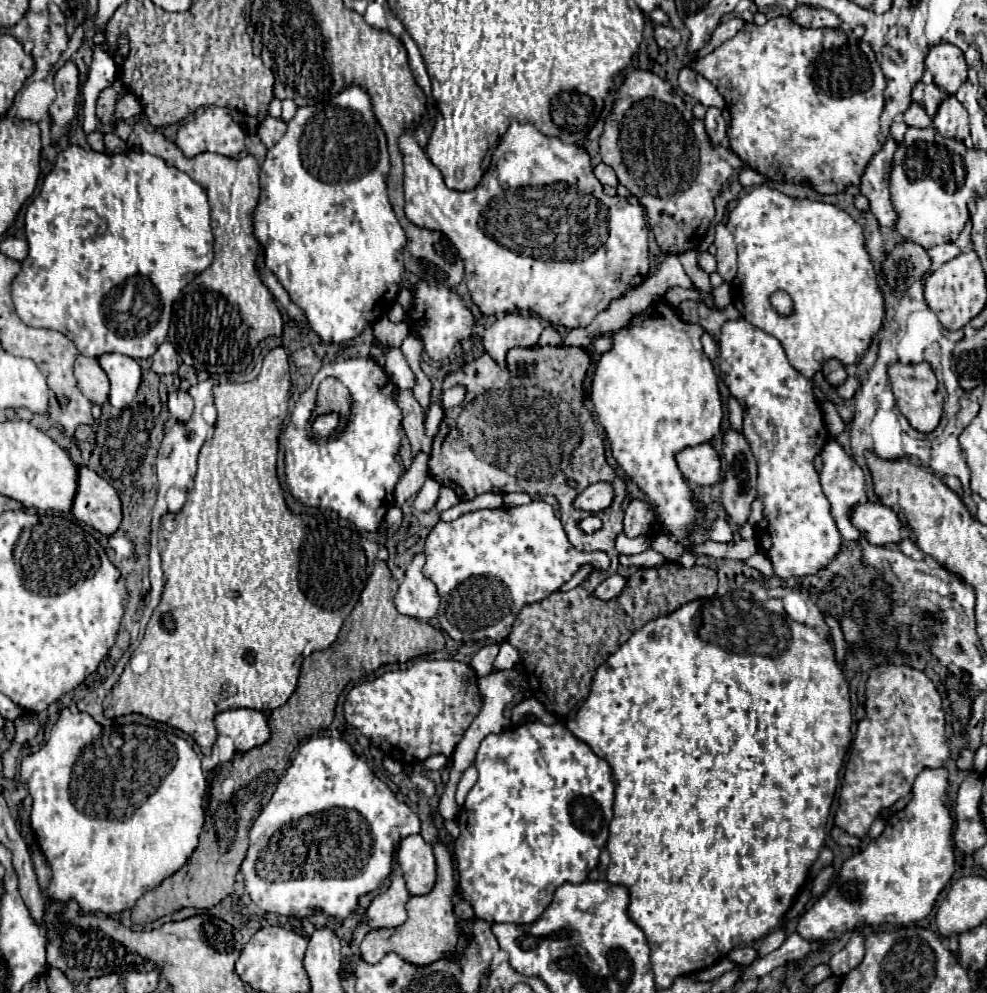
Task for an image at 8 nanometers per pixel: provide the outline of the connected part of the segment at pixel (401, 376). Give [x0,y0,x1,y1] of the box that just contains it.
[380,344,414,388]

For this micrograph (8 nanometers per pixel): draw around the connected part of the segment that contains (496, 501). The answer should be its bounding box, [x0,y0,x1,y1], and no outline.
[442,494,502,522]

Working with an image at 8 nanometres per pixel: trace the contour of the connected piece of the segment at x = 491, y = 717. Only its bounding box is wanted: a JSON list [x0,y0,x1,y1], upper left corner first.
[438,668,528,820]

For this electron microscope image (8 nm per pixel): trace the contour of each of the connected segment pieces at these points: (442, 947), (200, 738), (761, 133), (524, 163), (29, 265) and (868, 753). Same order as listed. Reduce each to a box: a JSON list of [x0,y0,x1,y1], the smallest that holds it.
[[360,820,458,966],[104,348,370,756],[688,16,886,194],[400,120,648,328],[12,146,214,360],[834,664,948,836]]

